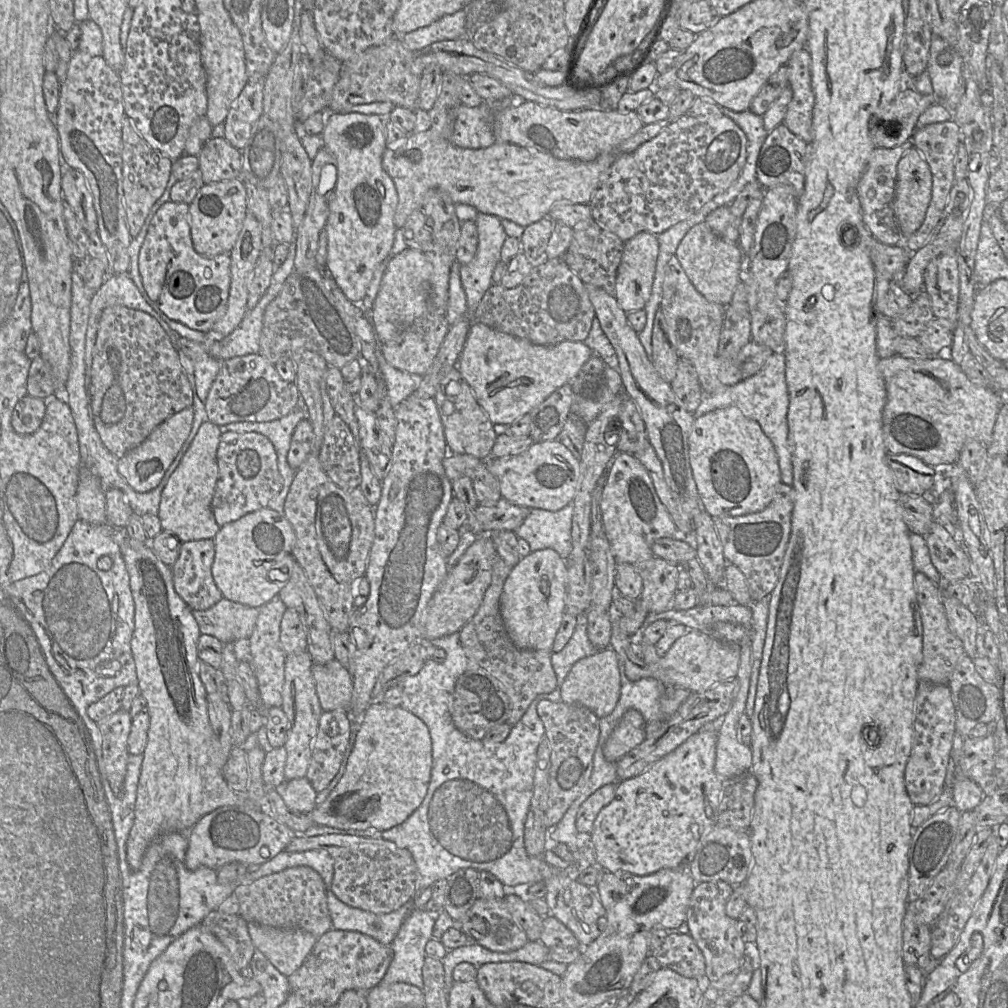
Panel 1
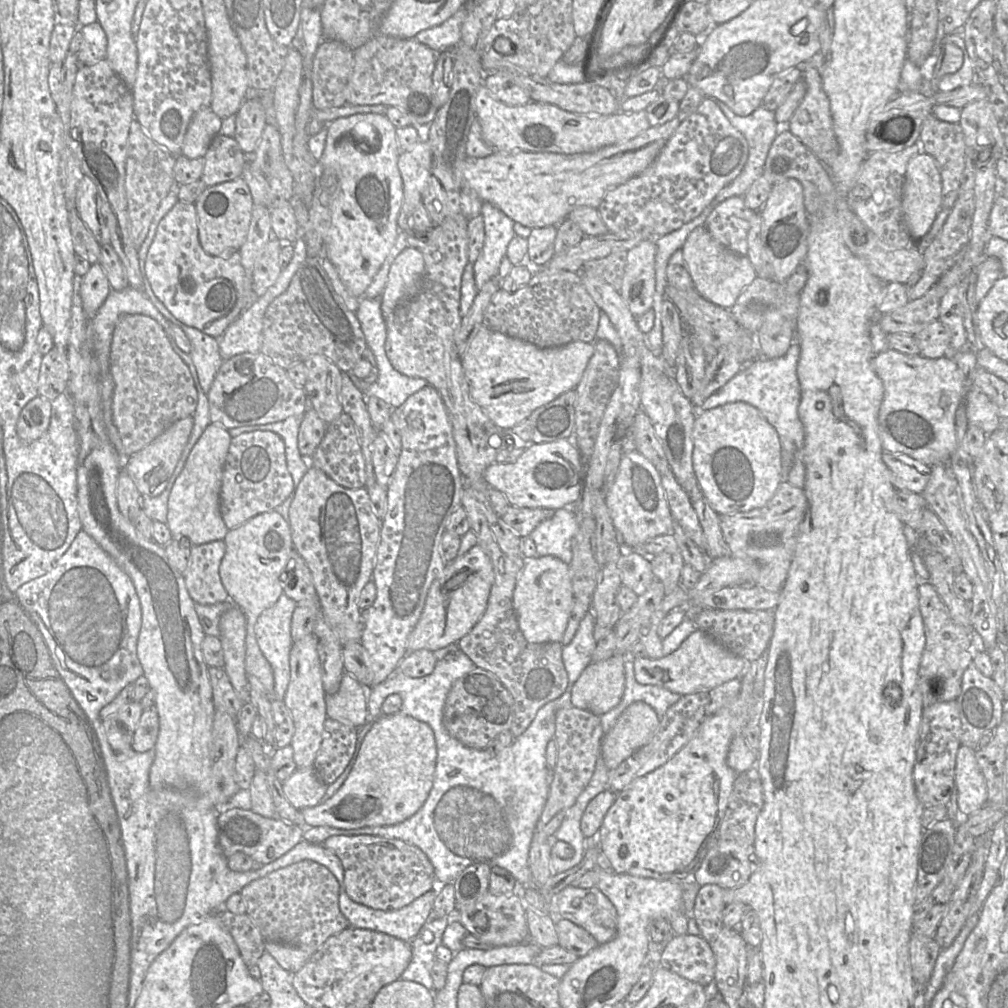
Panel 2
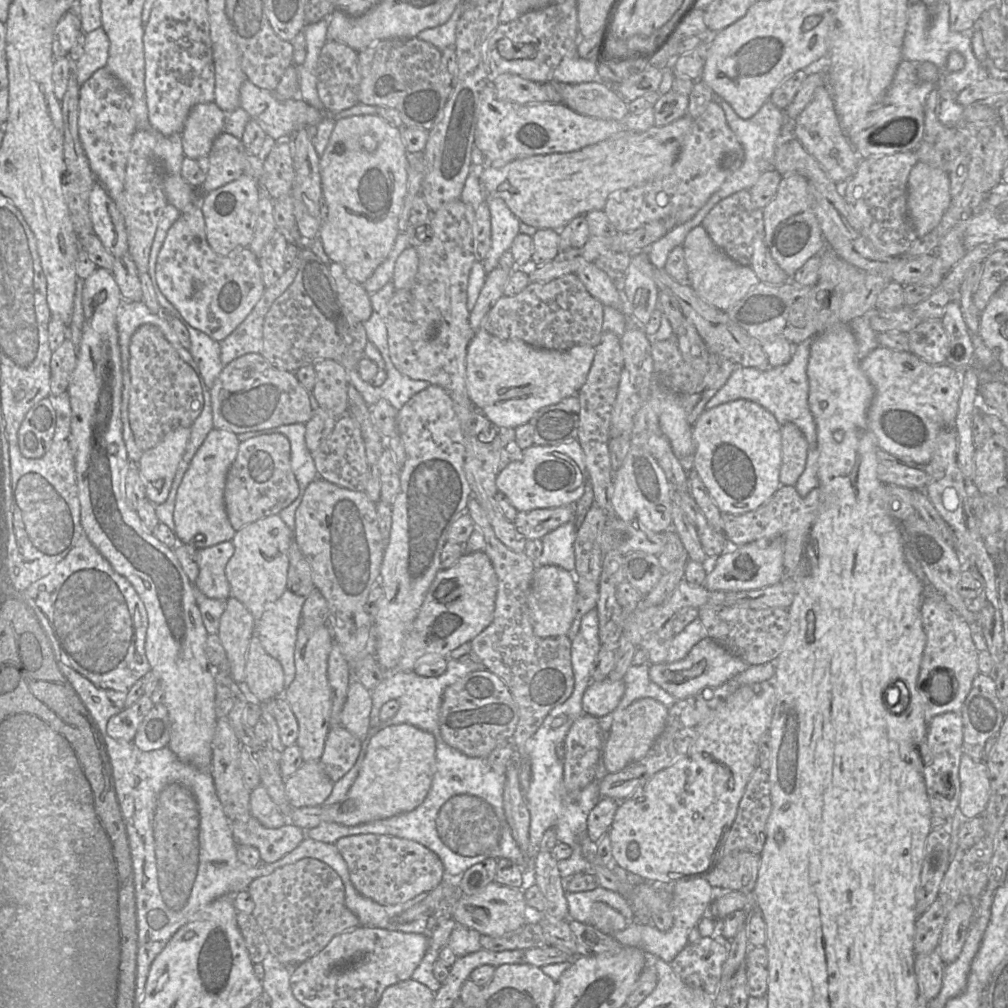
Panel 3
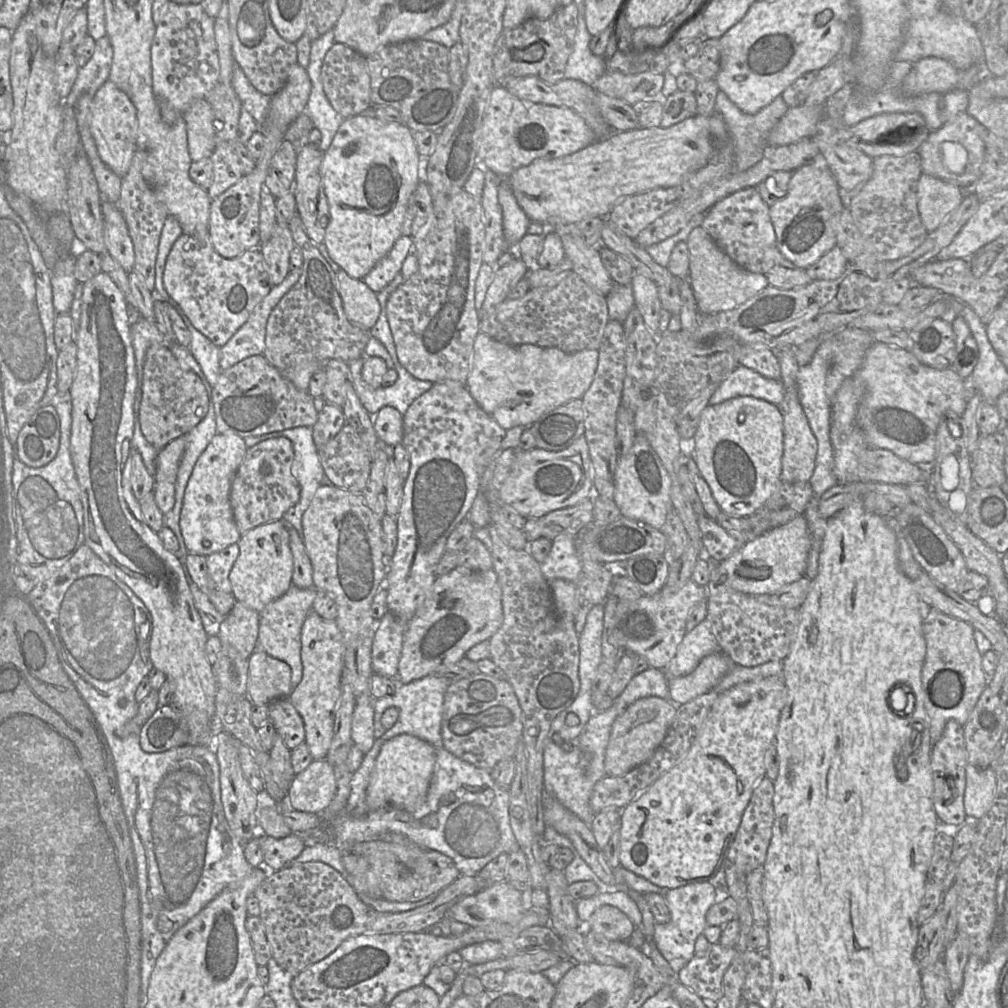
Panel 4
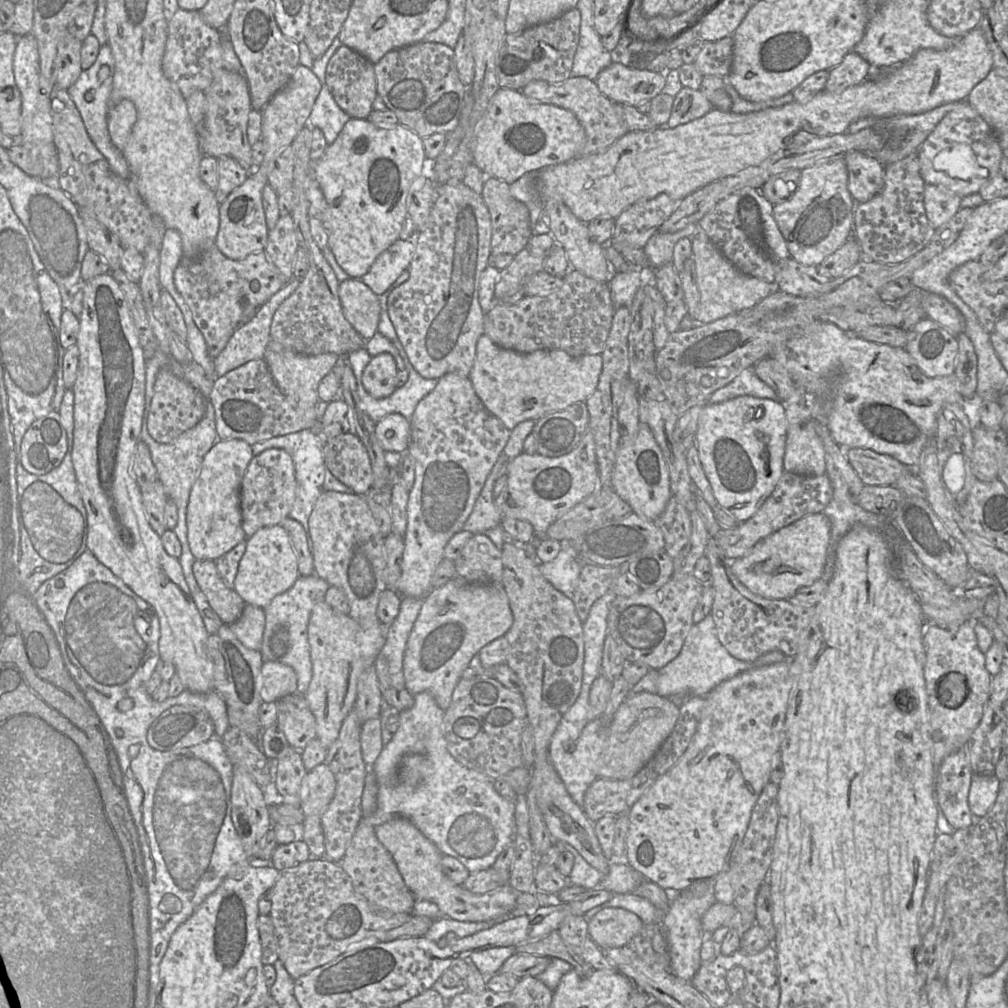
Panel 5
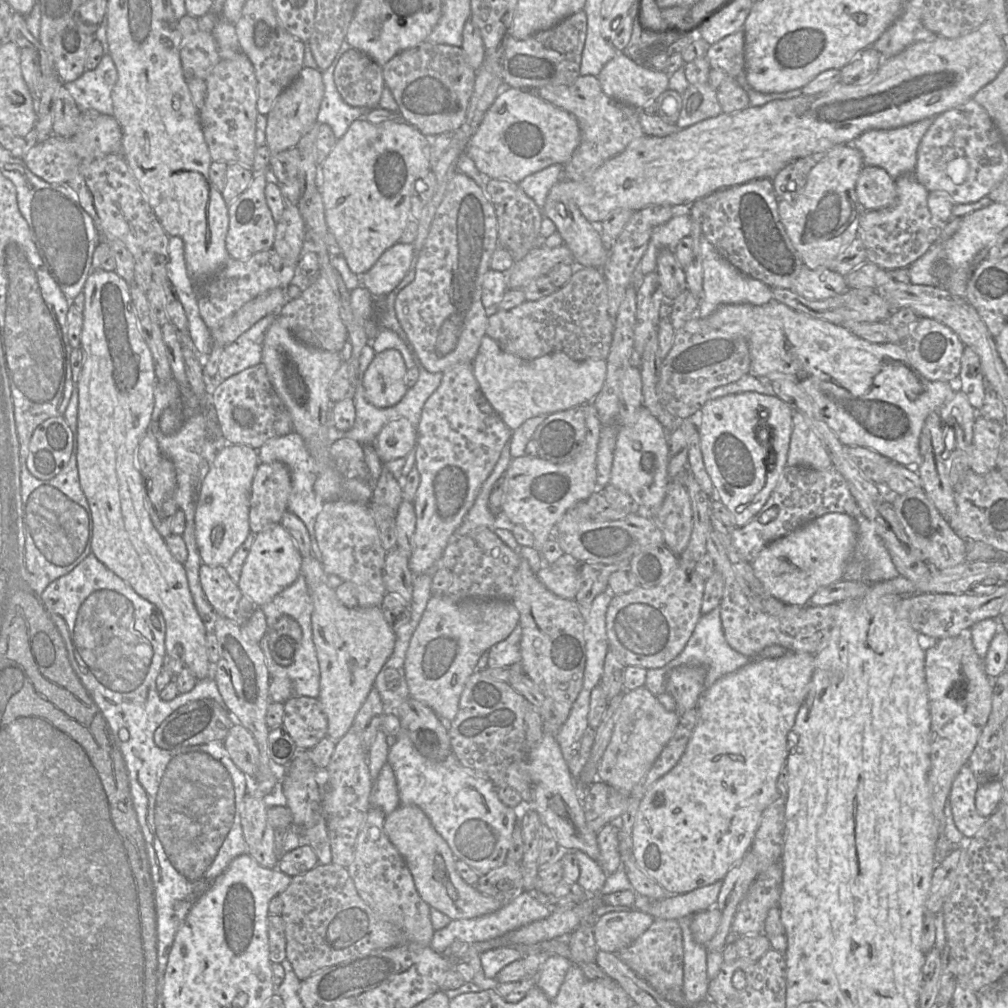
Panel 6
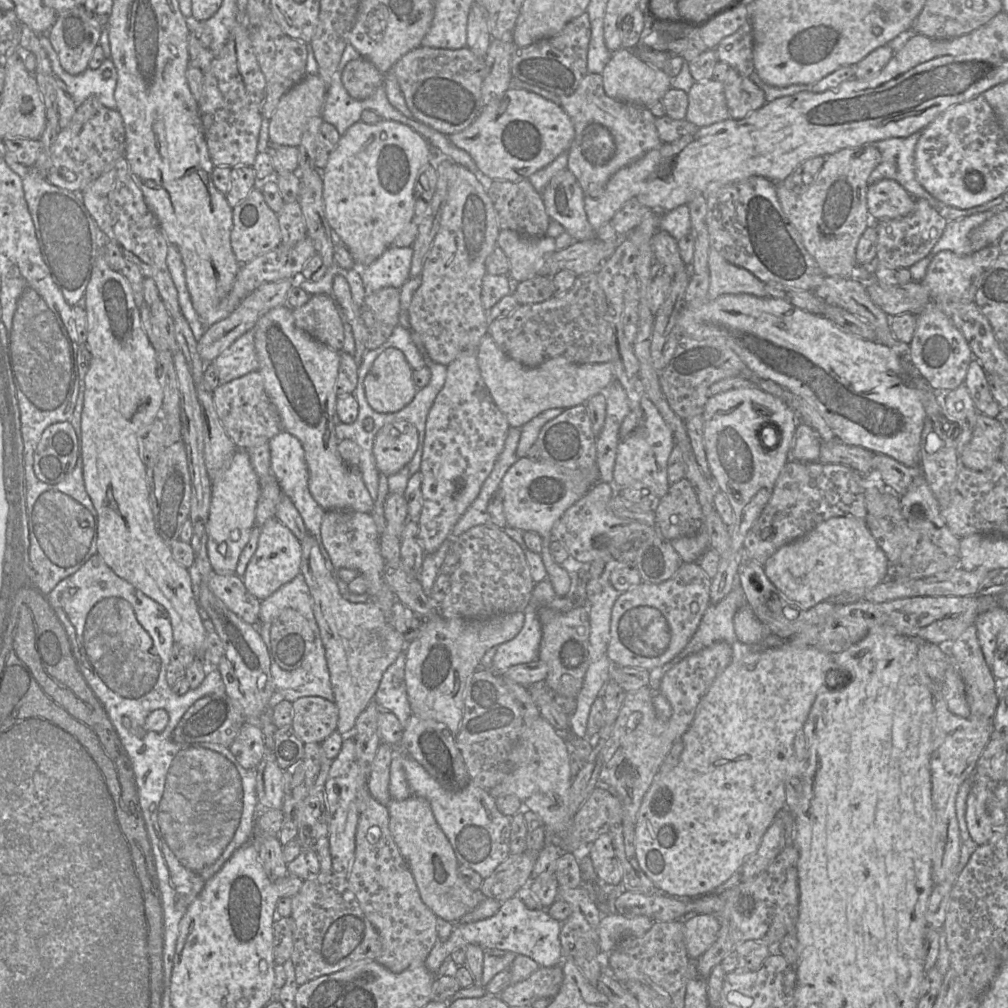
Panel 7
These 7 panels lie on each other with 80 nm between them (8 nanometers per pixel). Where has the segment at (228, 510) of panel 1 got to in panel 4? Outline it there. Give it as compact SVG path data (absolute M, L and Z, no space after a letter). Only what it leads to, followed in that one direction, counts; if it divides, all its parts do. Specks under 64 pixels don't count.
M286 437L264 440L248 447L230 487L229 499L238 531L247 531L272 521L282 520L300 498L300 486L293 473L294 451Z

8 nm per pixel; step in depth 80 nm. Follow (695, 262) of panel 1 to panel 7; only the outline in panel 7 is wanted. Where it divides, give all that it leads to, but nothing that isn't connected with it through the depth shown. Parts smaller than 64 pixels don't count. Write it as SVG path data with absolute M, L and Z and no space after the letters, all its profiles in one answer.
M712 247L708 255L708 273L710 283L707 300L714 300L725 294L768 297L765 283L748 270L728 262Z

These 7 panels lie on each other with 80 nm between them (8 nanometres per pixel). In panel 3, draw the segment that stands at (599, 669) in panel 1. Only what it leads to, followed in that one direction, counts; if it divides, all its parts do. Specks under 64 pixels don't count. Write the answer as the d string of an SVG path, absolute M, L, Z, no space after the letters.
M623 680L591 681L582 697L584 713L596 718L607 715L616 708L624 690Z

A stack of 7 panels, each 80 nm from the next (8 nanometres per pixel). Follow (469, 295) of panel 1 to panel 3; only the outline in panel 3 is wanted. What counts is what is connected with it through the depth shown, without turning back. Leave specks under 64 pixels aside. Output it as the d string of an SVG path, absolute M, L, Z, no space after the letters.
M486 195L491 217L491 246L482 261L487 274L499 267L501 255L508 251L514 238L520 233L520 220L501 198Z

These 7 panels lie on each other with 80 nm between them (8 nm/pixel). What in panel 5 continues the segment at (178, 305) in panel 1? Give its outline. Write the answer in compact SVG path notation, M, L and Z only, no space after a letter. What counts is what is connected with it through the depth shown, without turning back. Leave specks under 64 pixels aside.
M214 244L196 258L183 258L174 271L173 281L176 290L191 310L193 321L203 335L207 352L213 360L225 348L235 330L248 322L257 309L287 283L264 251L249 254L243 260L233 261L225 257Z

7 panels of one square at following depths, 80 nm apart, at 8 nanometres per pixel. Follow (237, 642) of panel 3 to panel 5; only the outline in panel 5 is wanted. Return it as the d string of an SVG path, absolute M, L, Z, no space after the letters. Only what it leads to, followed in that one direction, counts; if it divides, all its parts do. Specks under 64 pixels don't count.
M246 604L240 618L228 625L246 648L260 651L265 627L265 615L262 608Z

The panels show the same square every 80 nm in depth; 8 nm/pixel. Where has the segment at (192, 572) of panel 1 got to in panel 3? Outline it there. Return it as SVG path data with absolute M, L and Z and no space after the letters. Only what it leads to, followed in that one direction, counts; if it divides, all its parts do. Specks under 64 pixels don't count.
M231 541L198 550L199 575L193 586L206 597L224 602L231 597L225 568L234 550Z

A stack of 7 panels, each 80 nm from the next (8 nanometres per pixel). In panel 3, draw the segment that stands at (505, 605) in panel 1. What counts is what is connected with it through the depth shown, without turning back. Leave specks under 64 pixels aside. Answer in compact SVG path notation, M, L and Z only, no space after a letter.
M537 566L528 595L528 606L534 633L542 638L566 635L575 614L577 588L574 574L560 567Z

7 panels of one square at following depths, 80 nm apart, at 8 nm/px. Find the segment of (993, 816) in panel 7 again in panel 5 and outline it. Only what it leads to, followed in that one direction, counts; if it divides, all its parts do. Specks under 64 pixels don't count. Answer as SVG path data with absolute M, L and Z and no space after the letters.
M966 746L948 755L936 769L937 806L956 830L968 829L972 825L968 804L972 776Z

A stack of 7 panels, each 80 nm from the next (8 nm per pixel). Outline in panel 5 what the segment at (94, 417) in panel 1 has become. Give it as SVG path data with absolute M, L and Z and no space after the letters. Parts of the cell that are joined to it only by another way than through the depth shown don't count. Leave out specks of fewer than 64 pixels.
M160 370L154 382L154 394L147 412L147 430L158 443L171 443L203 418L207 399L191 384L168 370Z

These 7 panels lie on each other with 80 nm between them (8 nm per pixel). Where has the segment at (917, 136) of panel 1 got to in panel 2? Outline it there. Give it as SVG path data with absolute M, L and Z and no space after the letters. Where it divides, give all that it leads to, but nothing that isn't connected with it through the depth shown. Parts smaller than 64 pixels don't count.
M930 113L923 121L918 142L922 151L935 159L941 176L941 205L930 230L920 239L932 241L943 226L958 196L961 176L965 168L965 141L959 123L939 120Z

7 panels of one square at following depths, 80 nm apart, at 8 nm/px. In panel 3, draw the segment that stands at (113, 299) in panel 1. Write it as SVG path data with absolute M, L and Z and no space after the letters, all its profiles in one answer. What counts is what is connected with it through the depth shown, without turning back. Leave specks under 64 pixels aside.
M123 301L118 307L116 319L123 373L128 368L129 345L132 335L141 325L151 324L160 330L179 357L195 371L199 377L201 386L204 384L198 365L194 361L190 351L181 346L177 337L168 326L168 322L153 314L142 301Z

